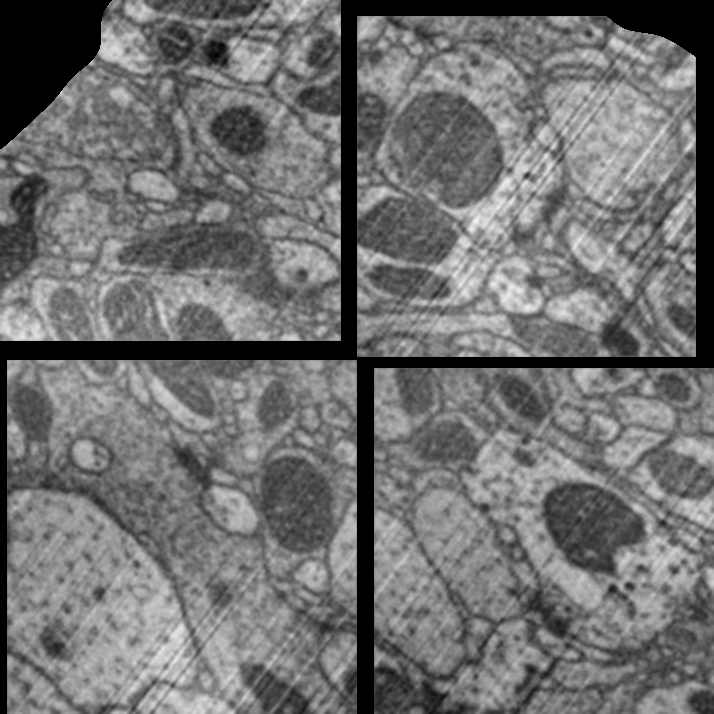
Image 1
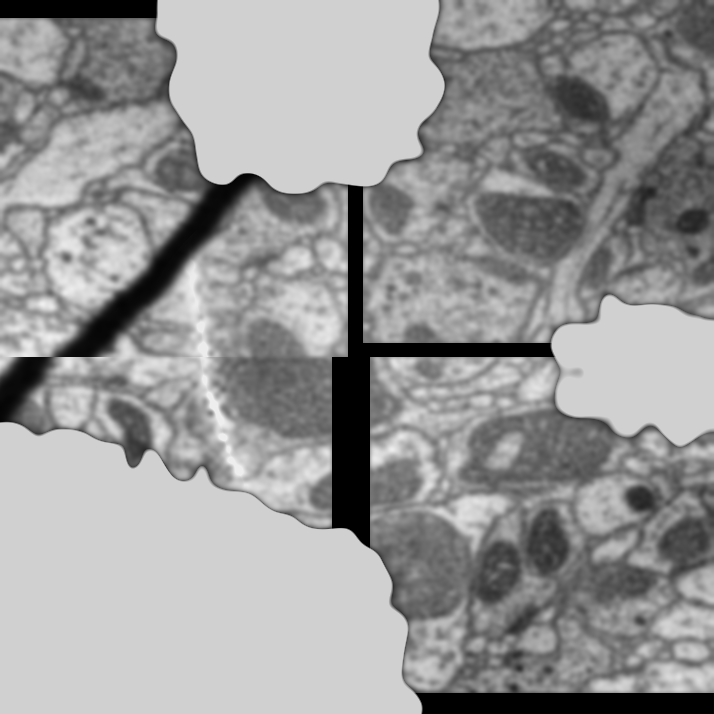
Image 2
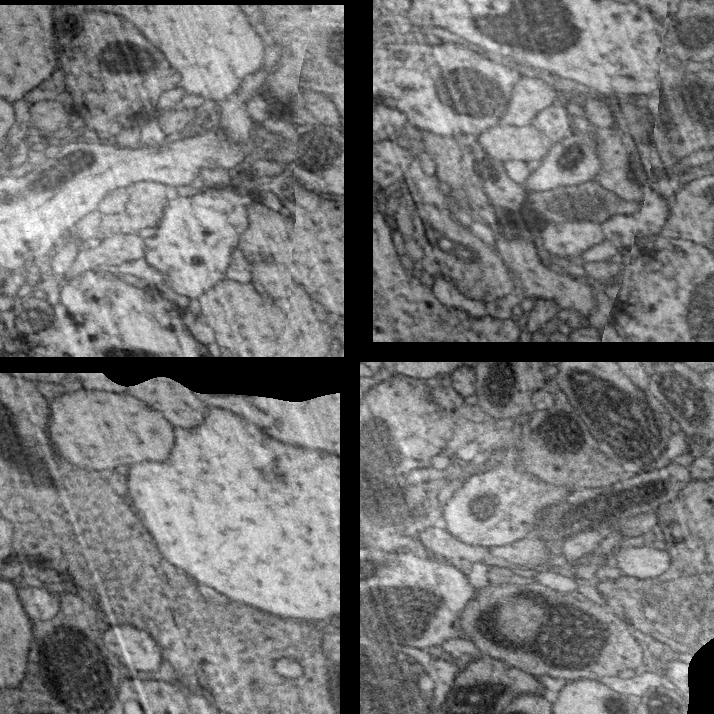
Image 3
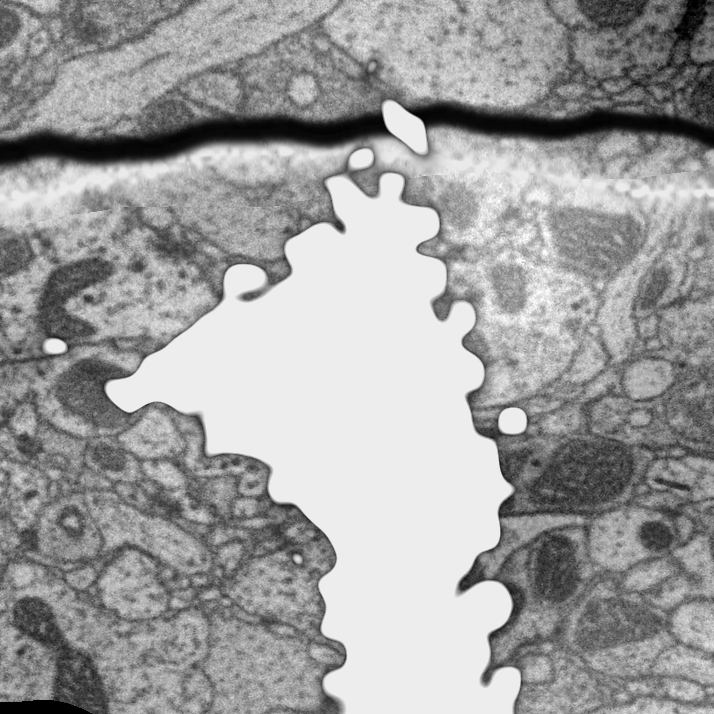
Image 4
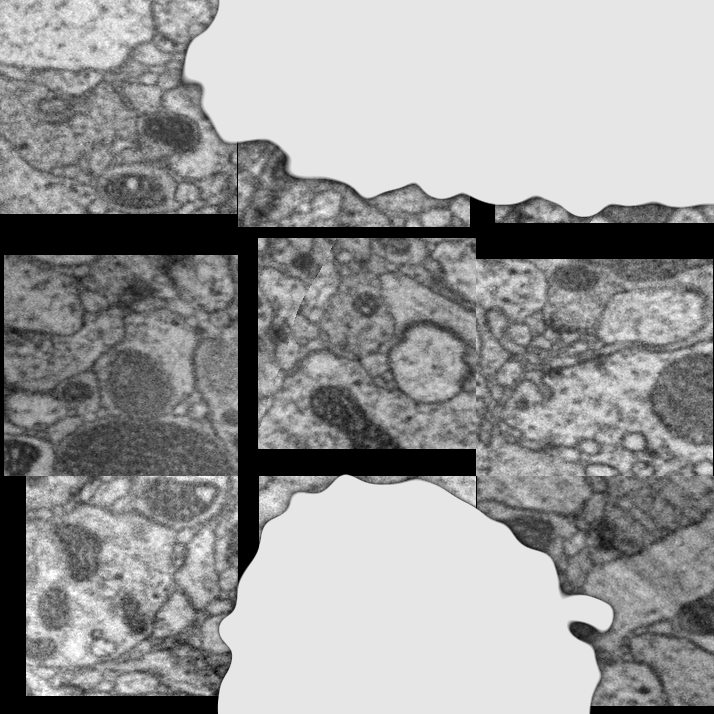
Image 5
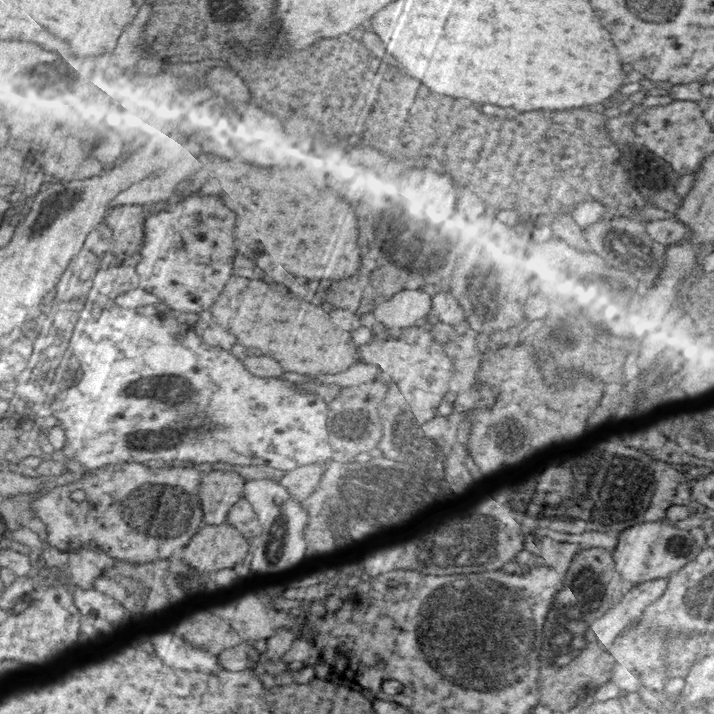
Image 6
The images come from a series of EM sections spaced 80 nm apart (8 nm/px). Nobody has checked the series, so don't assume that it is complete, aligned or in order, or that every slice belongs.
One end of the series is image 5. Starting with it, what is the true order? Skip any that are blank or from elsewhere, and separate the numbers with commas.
5, 4, 2, 6, 3, 1

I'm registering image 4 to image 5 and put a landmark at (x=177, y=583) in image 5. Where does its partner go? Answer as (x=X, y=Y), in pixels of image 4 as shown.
(x=597, y=324)

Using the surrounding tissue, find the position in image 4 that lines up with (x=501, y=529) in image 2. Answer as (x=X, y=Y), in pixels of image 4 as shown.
(x=518, y=557)

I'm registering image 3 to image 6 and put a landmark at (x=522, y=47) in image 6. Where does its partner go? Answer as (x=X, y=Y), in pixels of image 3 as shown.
(x=258, y=539)

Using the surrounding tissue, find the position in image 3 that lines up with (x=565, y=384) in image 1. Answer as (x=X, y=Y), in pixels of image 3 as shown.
(x=599, y=151)

